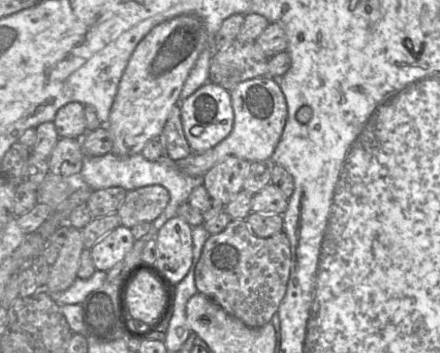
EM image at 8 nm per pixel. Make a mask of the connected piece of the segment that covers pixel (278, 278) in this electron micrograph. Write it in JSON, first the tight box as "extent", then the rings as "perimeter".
{"extent":[195,220,291,328],"perimeter":[[[231,220],[223,231],[221,231],[218,234],[209,235],[208,239],[204,243],[201,256],[195,267],[195,285],[198,293],[201,293],[212,299],[214,302],[220,305],[229,315],[239,319],[250,328],[257,328],[269,323],[271,321],[272,316],[278,311],[280,303],[284,298],[287,289],[290,269],[291,269],[290,242],[284,232],[276,233],[275,235],[267,238],[260,238],[257,237],[250,230],[245,220]]]}

